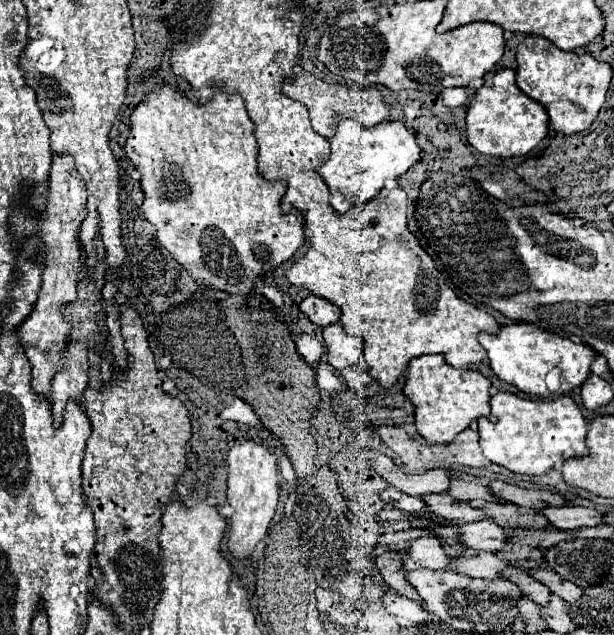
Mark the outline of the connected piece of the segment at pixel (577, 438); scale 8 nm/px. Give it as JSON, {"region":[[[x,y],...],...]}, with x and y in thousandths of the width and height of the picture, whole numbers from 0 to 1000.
{"region":[[[813,613],[800,625],[800,660],[780,657],[777,666],[787,717],[836,745],[881,748],[927,720],[956,717],[953,657],[930,622],[871,628],[852,619]]]}

